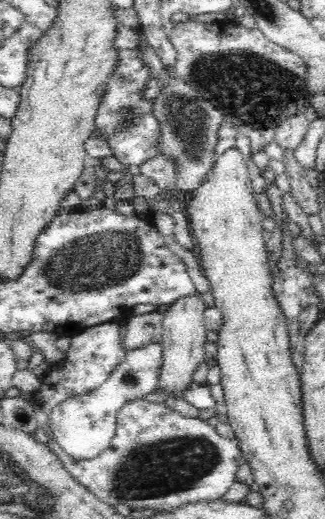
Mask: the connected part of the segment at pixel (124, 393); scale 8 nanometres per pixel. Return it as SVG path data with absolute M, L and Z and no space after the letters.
M162 340L140 345L140 348L126 350L122 360L110 371L108 378L98 388L85 395L70 397L52 408L48 417L52 438L76 460L96 458L114 438L117 414L134 400L142 401L148 394L160 390L160 372L164 356Z

